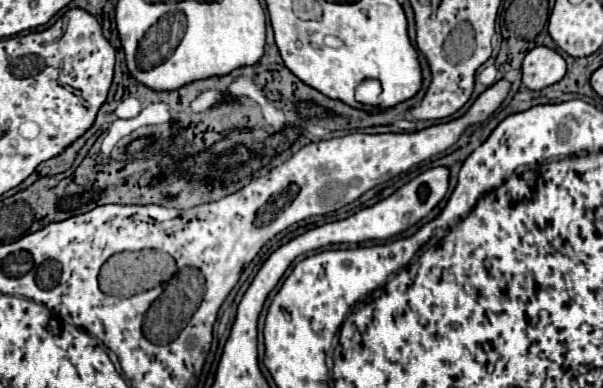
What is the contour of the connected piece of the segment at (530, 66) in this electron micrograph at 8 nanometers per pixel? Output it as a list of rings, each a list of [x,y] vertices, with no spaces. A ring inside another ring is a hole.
[[[534,47],[522,61],[522,83],[528,89],[544,89],[558,83],[566,73],[566,61],[554,49]]]

